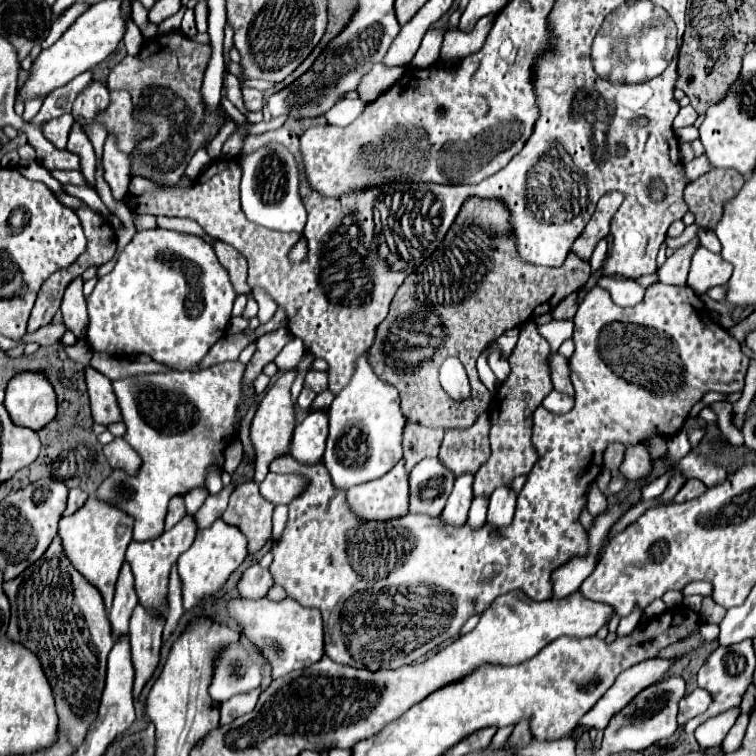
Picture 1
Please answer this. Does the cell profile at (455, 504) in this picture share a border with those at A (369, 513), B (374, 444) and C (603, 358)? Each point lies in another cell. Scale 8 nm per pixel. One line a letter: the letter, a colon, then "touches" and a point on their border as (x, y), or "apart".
A: apart
B: apart
C: touches (451, 523)

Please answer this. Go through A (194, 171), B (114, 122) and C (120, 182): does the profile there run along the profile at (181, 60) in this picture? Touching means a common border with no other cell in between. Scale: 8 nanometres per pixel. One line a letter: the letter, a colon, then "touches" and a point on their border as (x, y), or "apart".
A: touches (192, 155)
B: touches (133, 118)
C: touches (129, 165)

